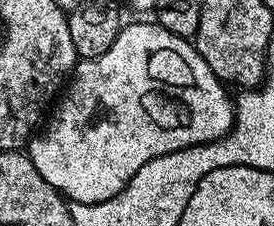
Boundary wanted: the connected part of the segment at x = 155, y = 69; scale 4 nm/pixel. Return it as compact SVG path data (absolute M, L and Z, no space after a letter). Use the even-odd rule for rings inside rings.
M153 20L135 22L132 26L129 26L129 24L122 25L119 36L115 36L115 44L111 44L111 48L107 48L107 52L103 52L103 56L78 61L71 77L68 79L67 85L64 87L63 95L56 103L56 106L58 105L57 111L53 115L51 115L52 113L48 115L48 118L50 117L49 123L47 123L48 118L44 123L44 126L46 125L45 131L43 131L43 126L40 132L34 133L30 137L27 143L29 159L31 164L35 164L39 176L43 176L43 180L47 180L47 184L51 184L51 188L55 188L57 193L68 199L70 203L95 204L103 200L111 200L111 196L118 194L131 180L131 176L135 176L135 172L139 172L139 168L143 168L143 164L188 146L214 142L224 134L228 134L232 130L235 121L235 102L232 97L225 98L225 90L227 91L226 83L217 78L215 72L211 72L207 60L203 60L203 56L199 56L196 45L190 39L177 39L171 32L167 32L167 28L157 25L156 21Z

